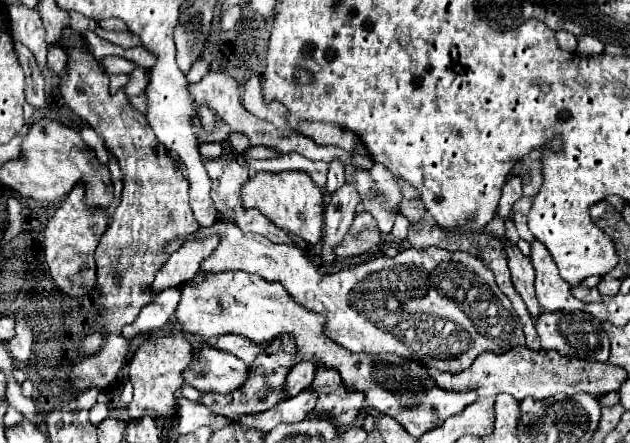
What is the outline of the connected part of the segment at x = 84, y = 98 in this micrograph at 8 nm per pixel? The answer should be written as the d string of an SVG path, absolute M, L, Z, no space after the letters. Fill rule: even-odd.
M67 26L63 28L63 36L57 44L67 54L67 70L59 82L63 100L81 120L85 120L99 132L99 136L103 136L107 150L119 160L123 172L121 202L115 208L109 228L101 236L99 248L95 252L99 318L91 322L91 328L105 332L105 342L95 354L77 360L69 374L73 390L85 390L91 386L105 388L117 378L117 372L123 368L125 356L129 352L129 342L121 336L121 328L131 324L139 310L153 300L143 290L151 284L155 272L167 262L167 256L171 256L171 252L175 252L181 242L199 228L199 224L195 222L189 208L189 182L183 176L177 158L173 158L163 144L159 144L145 114L137 112L129 104L123 88L115 94L109 94L109 74L87 50L83 34ZM115 272L121 276L119 284L113 280Z

